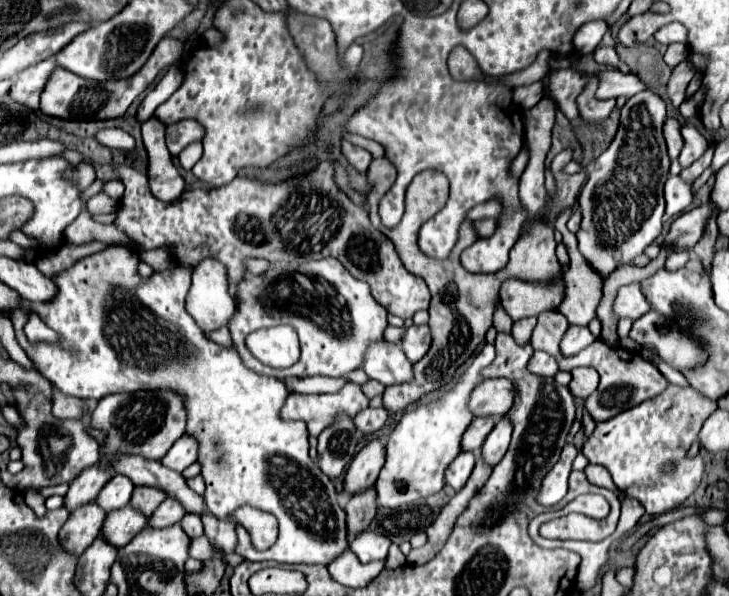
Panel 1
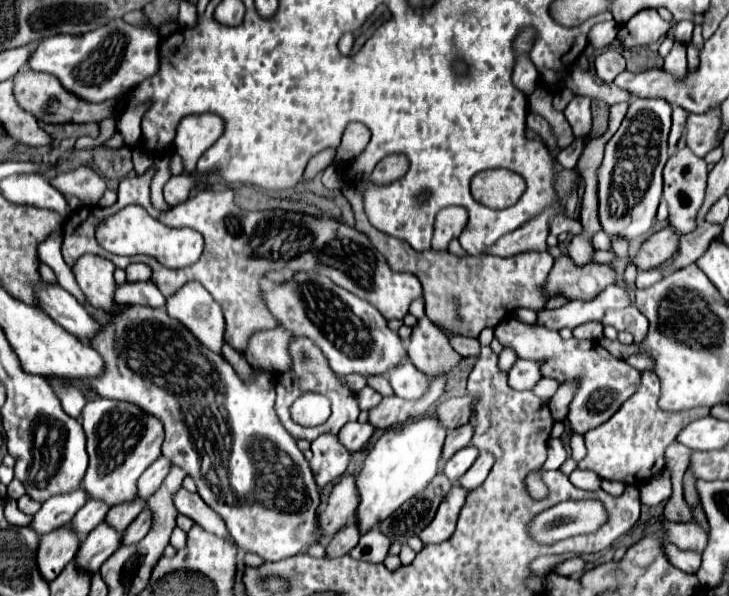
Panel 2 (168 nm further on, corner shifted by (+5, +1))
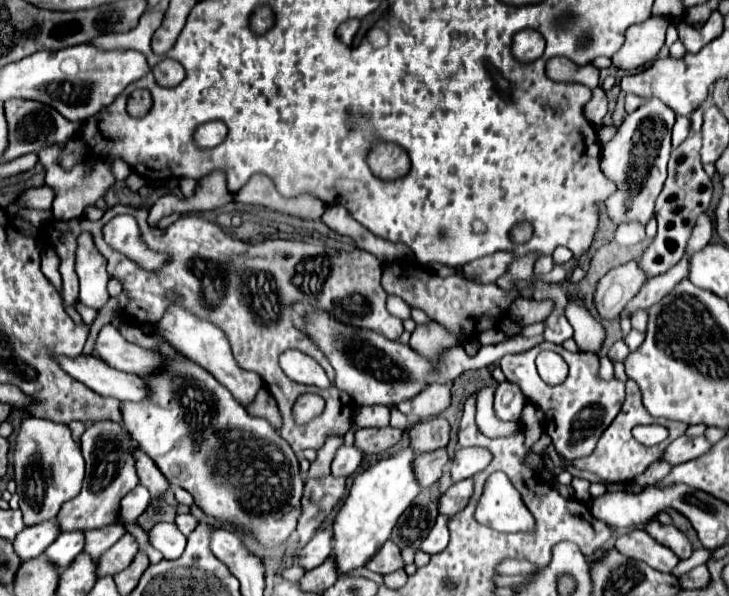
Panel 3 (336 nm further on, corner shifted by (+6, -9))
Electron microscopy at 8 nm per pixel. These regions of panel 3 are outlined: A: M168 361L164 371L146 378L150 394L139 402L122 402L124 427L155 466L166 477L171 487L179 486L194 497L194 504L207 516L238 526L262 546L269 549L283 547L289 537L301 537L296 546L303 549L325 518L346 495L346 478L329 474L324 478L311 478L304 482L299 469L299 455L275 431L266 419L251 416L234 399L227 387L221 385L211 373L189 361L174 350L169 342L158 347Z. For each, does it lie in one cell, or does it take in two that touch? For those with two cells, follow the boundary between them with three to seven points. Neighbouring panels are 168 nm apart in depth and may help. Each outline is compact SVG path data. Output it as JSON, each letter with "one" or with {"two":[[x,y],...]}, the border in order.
{"A":{"two":[[304,482],[300,498],[301,510],[297,518],[295,534]]}}

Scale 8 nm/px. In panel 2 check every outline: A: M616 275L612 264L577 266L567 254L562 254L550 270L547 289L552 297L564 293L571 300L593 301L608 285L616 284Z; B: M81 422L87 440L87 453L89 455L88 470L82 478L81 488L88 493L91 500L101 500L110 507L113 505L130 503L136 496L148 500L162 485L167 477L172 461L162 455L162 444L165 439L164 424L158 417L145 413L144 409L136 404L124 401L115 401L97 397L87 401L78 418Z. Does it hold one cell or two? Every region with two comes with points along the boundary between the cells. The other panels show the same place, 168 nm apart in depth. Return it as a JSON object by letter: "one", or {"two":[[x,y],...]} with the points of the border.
{"A":"one","B":{"two":[[161,456],[137,478],[137,495]]}}

